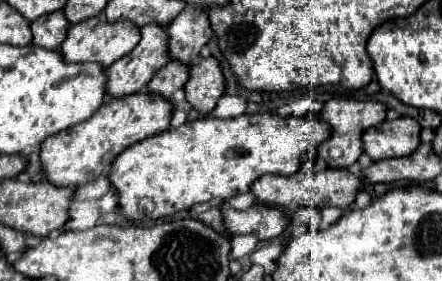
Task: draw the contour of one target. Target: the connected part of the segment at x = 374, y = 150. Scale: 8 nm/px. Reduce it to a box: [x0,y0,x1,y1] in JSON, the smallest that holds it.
[363,118,421,160]

